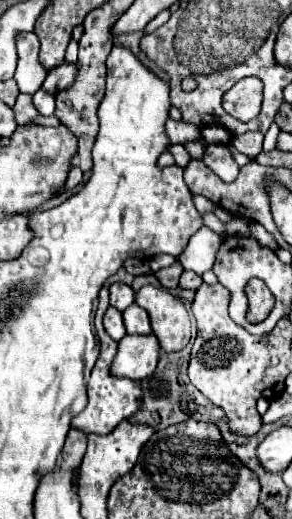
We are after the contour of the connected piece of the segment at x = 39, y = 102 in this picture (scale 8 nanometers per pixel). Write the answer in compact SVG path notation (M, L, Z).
M39 89L35 95L33 95L33 105L35 109L41 113L41 115L53 115L55 111L55 97L43 89Z

